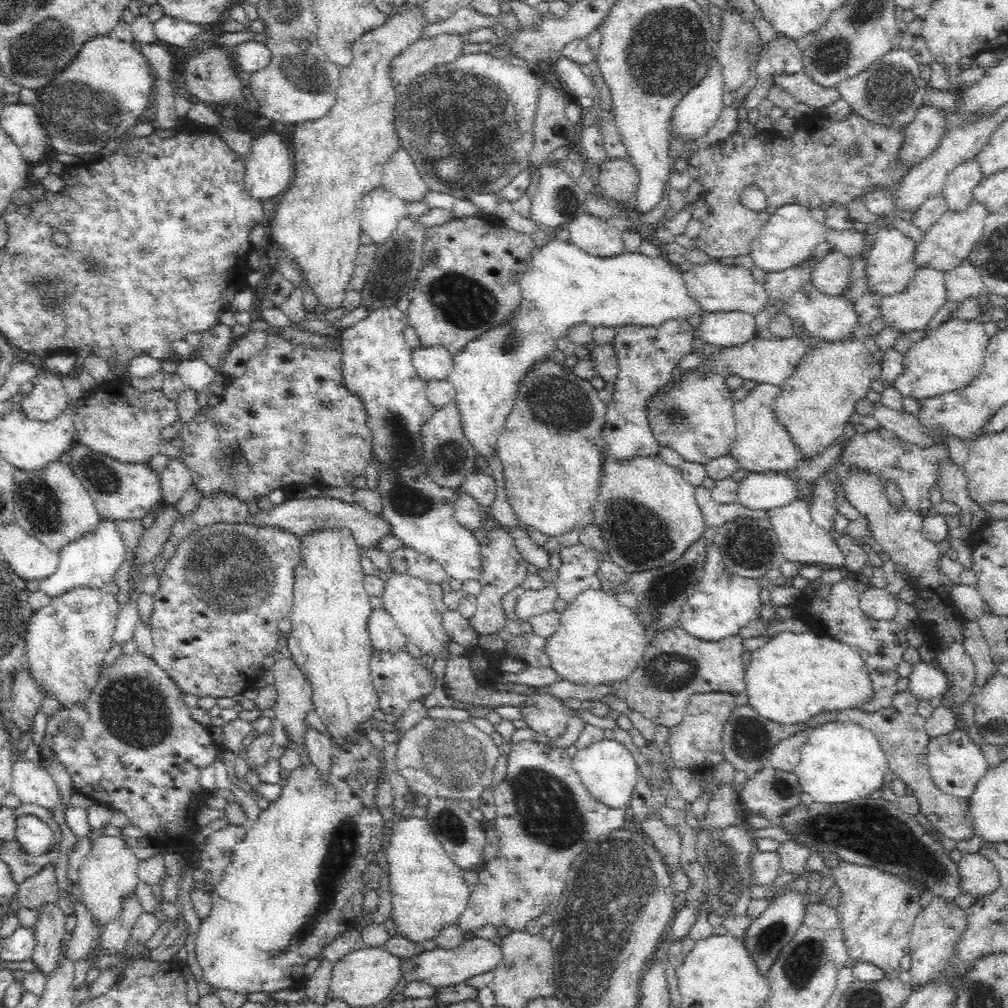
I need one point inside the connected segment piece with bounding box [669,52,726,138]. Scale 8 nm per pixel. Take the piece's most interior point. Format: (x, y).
(698, 110)

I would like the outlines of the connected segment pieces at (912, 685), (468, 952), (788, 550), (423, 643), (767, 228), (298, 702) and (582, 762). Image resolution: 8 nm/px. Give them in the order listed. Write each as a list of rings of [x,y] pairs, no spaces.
[[[918,662],[913,664],[909,675],[909,688],[919,699],[941,698],[947,690],[949,682],[942,670],[934,668],[931,663]]]
[[[474,937],[464,939],[455,948],[426,950],[422,955],[403,958],[403,977],[406,981],[420,980],[428,982],[435,987],[445,987],[460,984],[464,981],[494,971],[494,968],[502,961],[502,950],[490,940]]]
[[[794,500],[783,507],[770,508],[766,511],[768,521],[772,524],[778,539],[778,544],[782,549],[785,560],[790,562],[799,562],[804,565],[812,564],[836,564],[844,566],[845,556],[837,547],[835,540],[830,537],[829,532],[822,526],[814,523],[811,518],[809,505],[804,500]]]
[[[392,569],[386,573],[386,580],[383,580],[383,583],[382,607],[394,617],[397,627],[404,633],[407,640],[416,644],[423,654],[437,656],[442,646],[446,645],[450,639],[442,627],[440,615],[442,609],[438,599],[430,593],[429,583],[406,571],[398,571],[398,569]]]
[[[796,203],[786,204],[770,216],[758,236],[754,237],[747,262],[761,275],[804,265],[813,256],[814,247],[826,240],[826,230],[823,223],[814,219],[808,207]]]
[[[278,656],[270,670],[277,690],[275,716],[280,720],[289,740],[302,746],[307,727],[306,714],[312,708],[312,685],[298,661]]]
[[[607,739],[594,742],[585,748],[578,749],[571,758],[571,765],[586,790],[600,804],[608,808],[629,810],[639,768],[624,745]]]

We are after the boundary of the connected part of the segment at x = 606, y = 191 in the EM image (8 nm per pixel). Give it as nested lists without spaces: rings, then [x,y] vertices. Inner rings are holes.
[[[604,162],[599,167],[598,191],[608,200],[629,205],[639,183],[637,172],[630,162]]]

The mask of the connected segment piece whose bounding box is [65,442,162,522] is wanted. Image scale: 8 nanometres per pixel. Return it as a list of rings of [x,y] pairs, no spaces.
[[[76,442],[65,457],[74,475],[85,486],[100,516],[114,521],[140,521],[152,508],[161,505],[159,474],[149,464],[123,464],[116,458]]]

